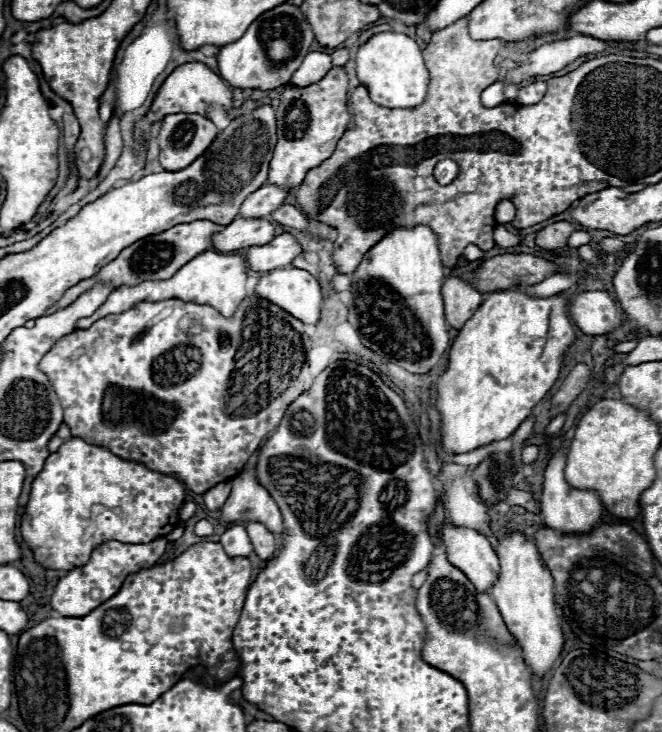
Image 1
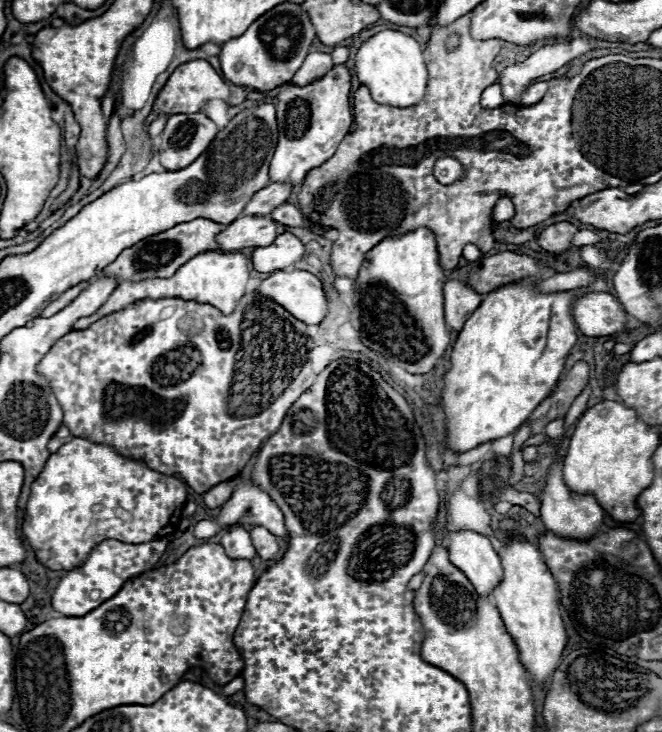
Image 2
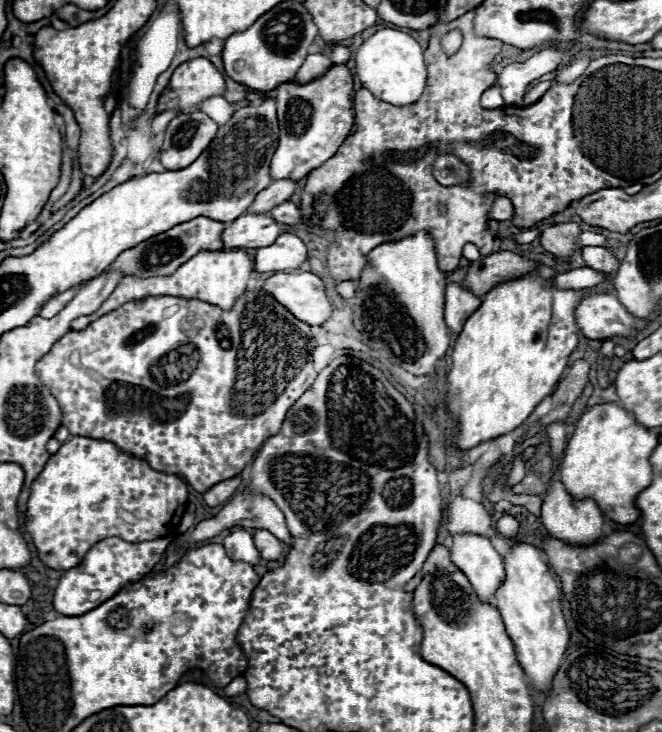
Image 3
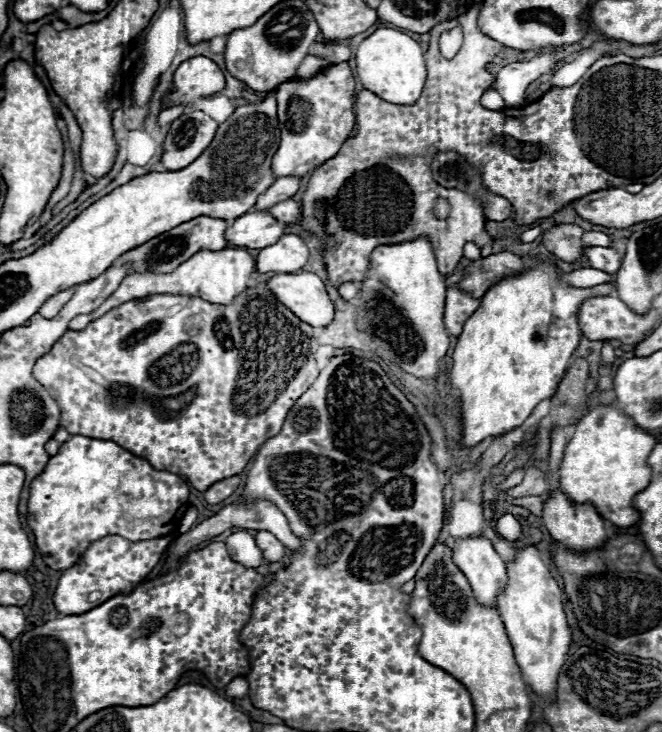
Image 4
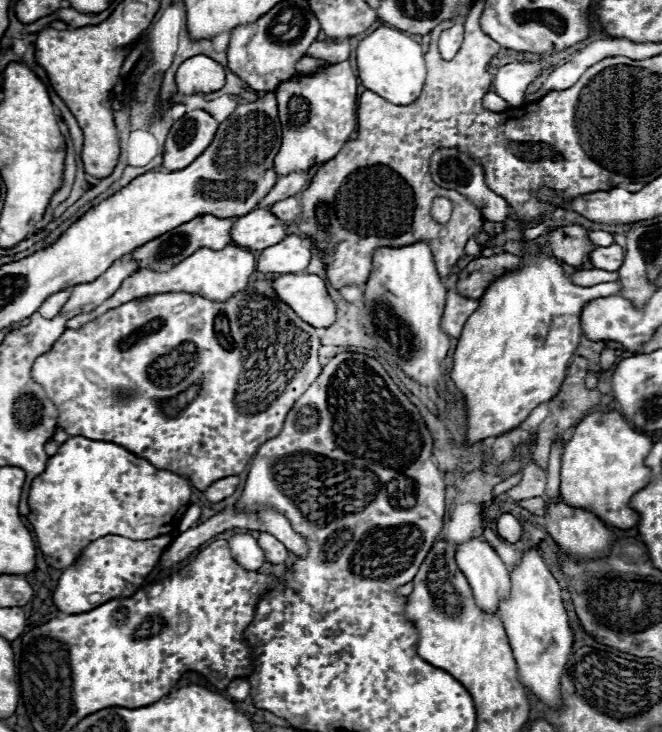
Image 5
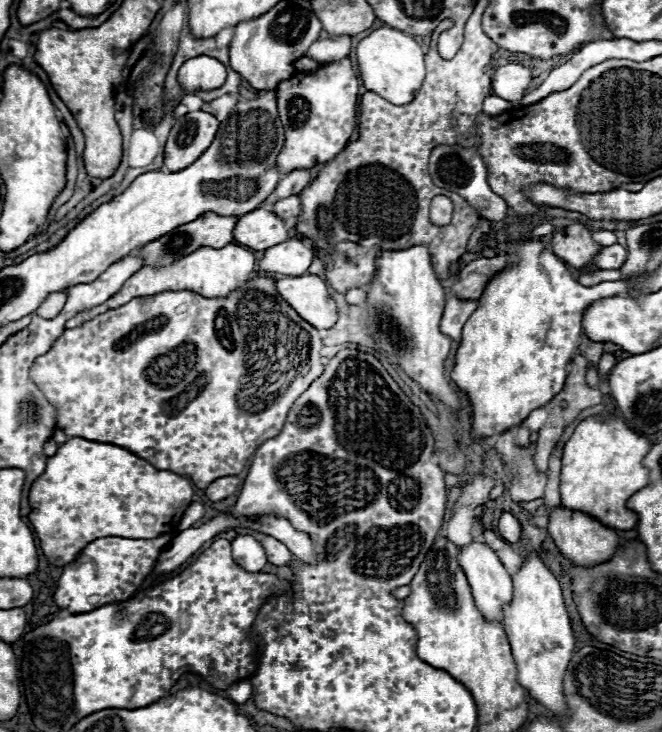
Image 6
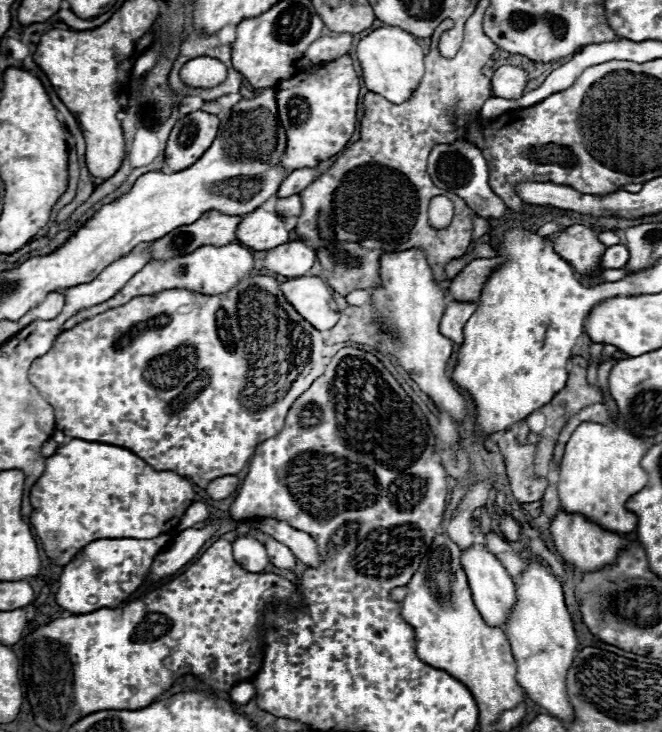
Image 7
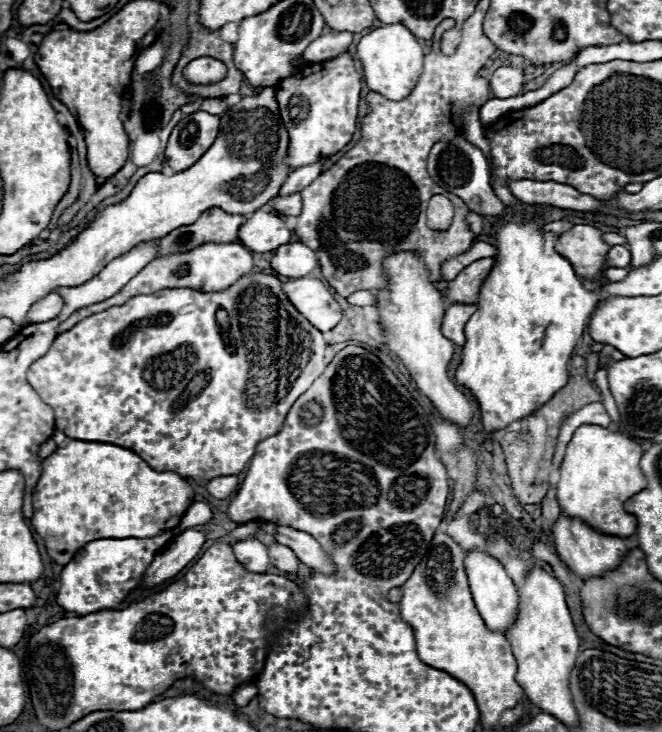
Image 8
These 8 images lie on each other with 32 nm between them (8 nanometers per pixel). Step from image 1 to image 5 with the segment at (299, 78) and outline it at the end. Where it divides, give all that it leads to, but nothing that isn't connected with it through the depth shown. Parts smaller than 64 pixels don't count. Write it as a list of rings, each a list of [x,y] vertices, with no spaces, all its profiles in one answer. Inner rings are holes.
[[[304,56],[298,64],[296,64],[296,70],[300,76],[308,76],[308,72],[316,72],[324,66],[326,62],[324,60],[318,60],[318,58],[312,58],[312,56]]]

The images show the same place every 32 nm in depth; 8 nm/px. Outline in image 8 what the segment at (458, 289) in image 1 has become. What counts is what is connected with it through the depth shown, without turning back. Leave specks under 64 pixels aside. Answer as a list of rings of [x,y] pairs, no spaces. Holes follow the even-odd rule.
[[[450,304],[444,320],[442,320],[442,332],[448,336],[454,344],[462,346],[466,342],[464,338],[464,324],[468,318],[476,312],[476,304]]]

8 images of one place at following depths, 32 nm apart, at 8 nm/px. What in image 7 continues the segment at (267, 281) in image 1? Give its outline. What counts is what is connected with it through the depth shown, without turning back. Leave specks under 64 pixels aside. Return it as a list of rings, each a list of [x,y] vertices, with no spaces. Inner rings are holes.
[[[318,276],[288,278],[280,282],[280,292],[316,330],[330,330],[340,318],[332,294]]]

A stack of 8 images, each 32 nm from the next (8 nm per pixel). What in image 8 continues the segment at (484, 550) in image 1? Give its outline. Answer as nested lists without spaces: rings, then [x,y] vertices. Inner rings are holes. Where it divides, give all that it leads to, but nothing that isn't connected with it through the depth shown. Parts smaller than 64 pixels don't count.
[[[476,548],[476,550],[466,552],[464,568],[468,574],[468,582],[470,582],[470,590],[472,590],[476,608],[478,608],[480,616],[484,618],[486,626],[492,630],[506,632],[508,626],[514,622],[514,614],[518,610],[518,590],[516,590],[514,582],[510,580],[510,576],[506,574],[504,566],[488,552],[482,552]]]

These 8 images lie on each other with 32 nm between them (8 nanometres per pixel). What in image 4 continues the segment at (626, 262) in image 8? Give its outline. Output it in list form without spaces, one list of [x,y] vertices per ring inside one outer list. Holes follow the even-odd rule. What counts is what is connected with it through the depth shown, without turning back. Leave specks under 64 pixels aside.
[[[590,246],[584,250],[584,258],[588,260],[590,268],[610,272],[614,274],[620,268],[620,256],[616,248],[602,248],[602,246]]]

